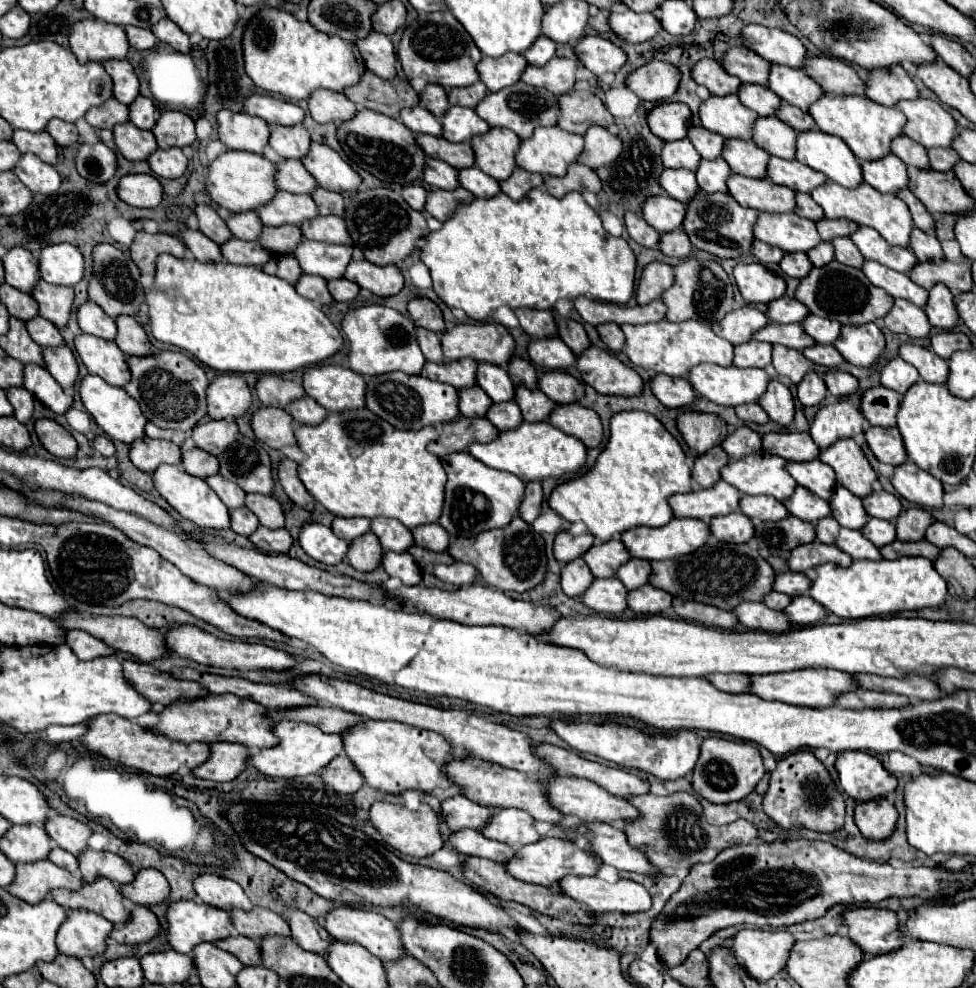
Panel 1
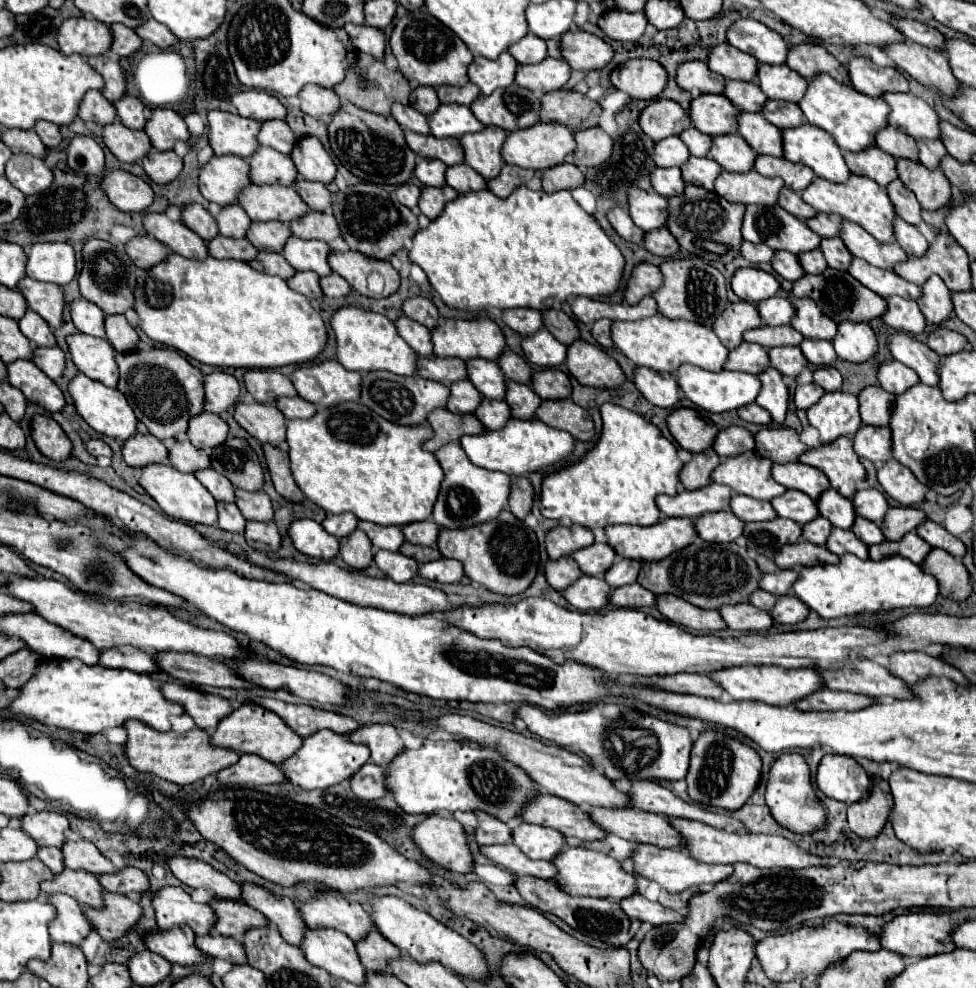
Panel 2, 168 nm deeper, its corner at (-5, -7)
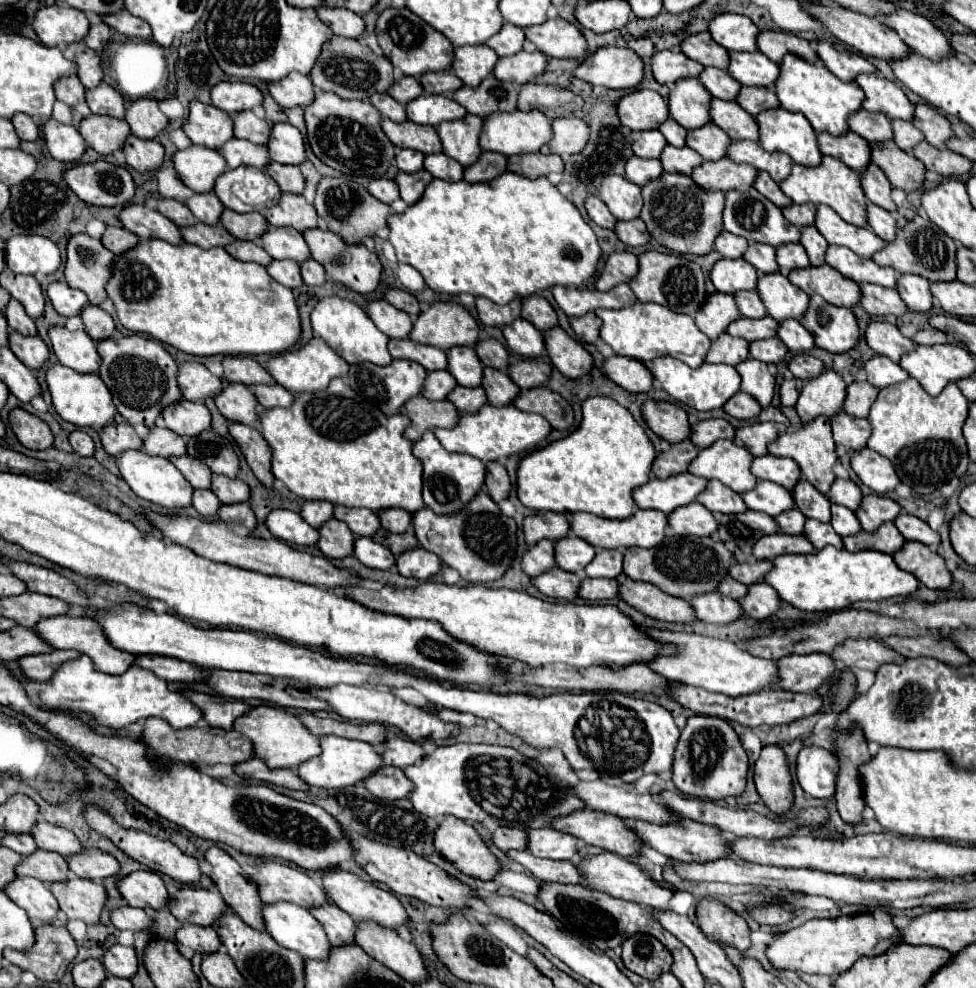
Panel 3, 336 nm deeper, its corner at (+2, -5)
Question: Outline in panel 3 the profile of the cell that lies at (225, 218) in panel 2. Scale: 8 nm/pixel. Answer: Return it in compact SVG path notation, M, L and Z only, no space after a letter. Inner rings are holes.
M213 192L193 194L191 198L185 200L185 206L193 212L193 216L195 216L199 222L219 224L219 214L223 212L223 204L215 198Z

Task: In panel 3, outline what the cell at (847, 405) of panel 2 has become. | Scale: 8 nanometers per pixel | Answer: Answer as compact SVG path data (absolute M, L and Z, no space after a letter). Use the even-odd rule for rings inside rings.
M825 366L819 376L803 382L803 390L795 404L797 414L803 422L809 422L819 414L825 414L827 418L835 416L835 412L843 410L845 388L847 384L843 382L841 374Z

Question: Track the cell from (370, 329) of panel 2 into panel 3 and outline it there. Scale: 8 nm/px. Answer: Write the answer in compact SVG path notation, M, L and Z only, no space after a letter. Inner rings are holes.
M337 296L319 300L311 312L311 328L315 336L323 338L349 364L373 362L377 366L387 366L393 360L387 350L389 338L381 330L377 330L377 326L367 318L365 310L359 308L355 302Z

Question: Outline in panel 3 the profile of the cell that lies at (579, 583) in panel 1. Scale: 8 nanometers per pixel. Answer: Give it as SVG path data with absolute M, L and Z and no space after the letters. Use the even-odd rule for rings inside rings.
M541 540L535 546L529 546L521 556L521 570L527 576L541 574L543 570L549 570L553 566L555 566L555 558L553 558L553 542L551 540Z

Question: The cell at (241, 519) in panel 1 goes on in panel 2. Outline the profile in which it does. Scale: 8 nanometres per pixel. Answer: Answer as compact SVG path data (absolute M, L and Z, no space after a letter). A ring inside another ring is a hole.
M218 504L218 526L228 532L244 534L246 518L242 516L236 504Z

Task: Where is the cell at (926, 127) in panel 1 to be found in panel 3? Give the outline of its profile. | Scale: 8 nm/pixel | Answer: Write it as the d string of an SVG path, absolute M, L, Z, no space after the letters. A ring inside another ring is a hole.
M857 74L855 82L865 92L863 108L869 112L881 112L891 120L911 120L913 104L905 92L891 80L885 80L877 74Z

